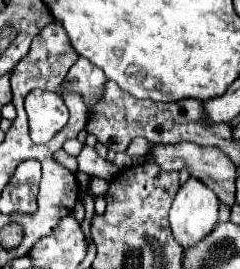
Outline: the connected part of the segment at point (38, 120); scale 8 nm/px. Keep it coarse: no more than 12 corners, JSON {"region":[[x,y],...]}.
{"region":[[34,89],[24,107],[38,145],[66,127],[58,93]]}

